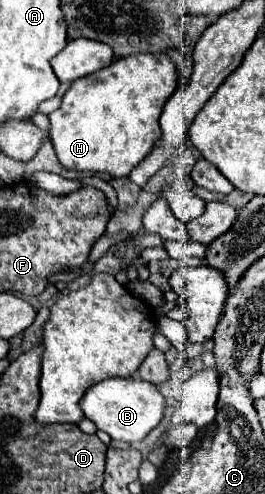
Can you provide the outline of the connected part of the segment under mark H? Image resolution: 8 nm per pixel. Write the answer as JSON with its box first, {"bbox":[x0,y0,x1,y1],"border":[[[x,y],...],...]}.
{"bbox":[49,53,179,179],"border":[[[151,53],[117,59],[111,67],[105,67],[103,71],[97,71],[87,79],[77,79],[63,95],[61,107],[49,115],[51,143],[55,147],[59,163],[73,171],[109,173],[115,179],[127,177],[151,153],[153,145],[157,143],[161,135],[161,129],[159,129],[161,109],[165,101],[175,93],[175,87],[179,87],[175,63],[165,55],[161,55],[161,61],[159,61]]]}

